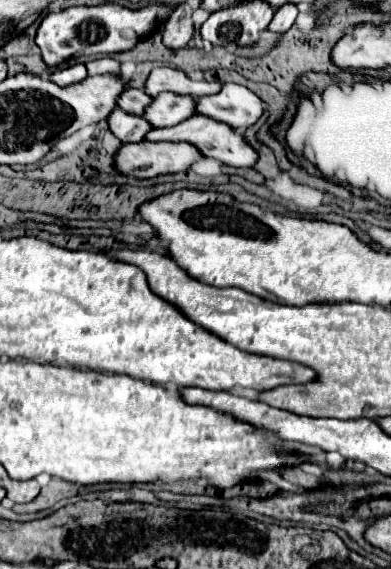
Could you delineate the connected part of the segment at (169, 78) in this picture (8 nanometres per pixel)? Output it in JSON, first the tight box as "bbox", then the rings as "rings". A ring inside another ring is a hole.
{"bbox":[143,68,221,98],"rings":[[[155,68],[149,74],[143,90],[151,98],[161,94],[161,92],[173,92],[179,96],[199,98],[199,96],[219,92],[221,84],[219,82],[203,82],[203,80],[195,82],[195,80],[189,80],[181,70],[173,70],[173,68]]]}

